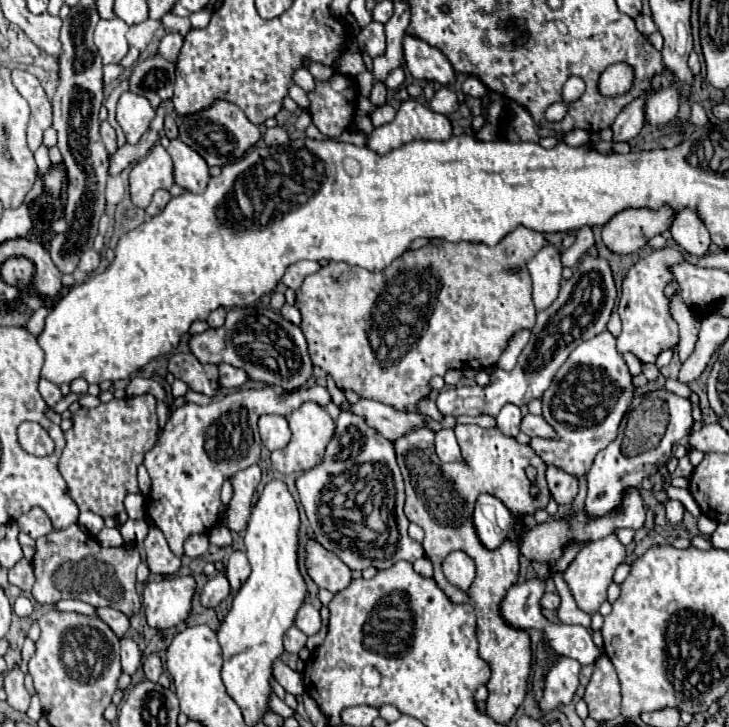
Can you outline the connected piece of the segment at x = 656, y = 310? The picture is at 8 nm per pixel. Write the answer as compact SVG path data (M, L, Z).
M664 247L664 249L656 249L650 255L646 255L644 259L640 259L626 275L624 283L622 283L622 295L618 301L618 315L622 321L622 333L616 339L616 349L620 353L630 351L634 353L640 361L648 361L654 363L656 357L664 351L670 349L678 343L678 325L674 323L674 319L668 313L668 299L664 295L664 287L666 283L672 279L668 265L680 263L684 257L680 251L672 249L672 247Z

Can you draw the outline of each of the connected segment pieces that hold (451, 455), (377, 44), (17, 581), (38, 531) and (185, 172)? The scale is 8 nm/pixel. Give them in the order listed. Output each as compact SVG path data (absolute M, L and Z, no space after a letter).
M442 429L436 433L436 455L444 463L452 463L458 461L458 457L462 457L452 429Z
M372 21L364 31L358 33L358 43L360 43L360 49L368 49L370 57L380 57L386 49L384 25Z
M20 559L10 571L8 571L8 581L12 585L18 585L22 591L30 591L34 585L34 567L28 559Z
M32 509L32 511L28 511L26 515L22 515L18 521L18 527L24 531L24 533L28 533L32 539L38 539L38 537L44 537L44 535L48 535L50 531L52 531L52 525L50 525L50 521L46 519L46 513L42 511L42 509Z
M172 139L166 151L174 161L174 181L190 193L202 193L210 179L206 161L180 139Z

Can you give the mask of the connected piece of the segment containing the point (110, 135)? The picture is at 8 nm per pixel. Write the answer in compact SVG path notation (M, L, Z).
M102 121L102 125L100 125L100 135L102 135L102 139L104 139L104 145L106 145L108 153L114 153L114 151L118 149L118 145L116 145L116 131L110 127L108 121Z

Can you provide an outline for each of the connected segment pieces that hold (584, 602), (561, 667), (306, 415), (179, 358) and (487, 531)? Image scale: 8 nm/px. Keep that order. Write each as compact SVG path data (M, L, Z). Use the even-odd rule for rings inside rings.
M614 533L608 535L608 537L604 537L604 539L598 539L594 543L588 543L586 547L582 547L578 551L578 555L574 557L574 561L564 571L564 581L568 583L568 587L572 591L572 597L574 597L576 605L582 611L594 613L606 601L606 589L612 583L614 571L624 561L624 557L626 557L624 545L618 541L618 537L614 537Z
M558 655L558 659L546 673L544 697L540 701L542 711L550 711L572 701L578 687L578 673L580 673L578 661Z
M312 401L302 403L294 413L290 413L288 425L292 429L292 439L284 449L272 451L272 457L270 457L272 467L280 473L304 473L322 461L326 445L330 443L330 439L334 435L336 425L334 425L334 419L326 413L326 409Z
M176 353L170 357L168 371L184 381L192 391L214 397L218 391L218 367L202 365L192 353Z
M490 493L478 495L478 501L474 503L472 521L478 539L486 549L498 549L498 545L502 545L502 541L506 539L518 541L516 525L520 519L510 509L506 509L506 505L498 501L498 497Z

